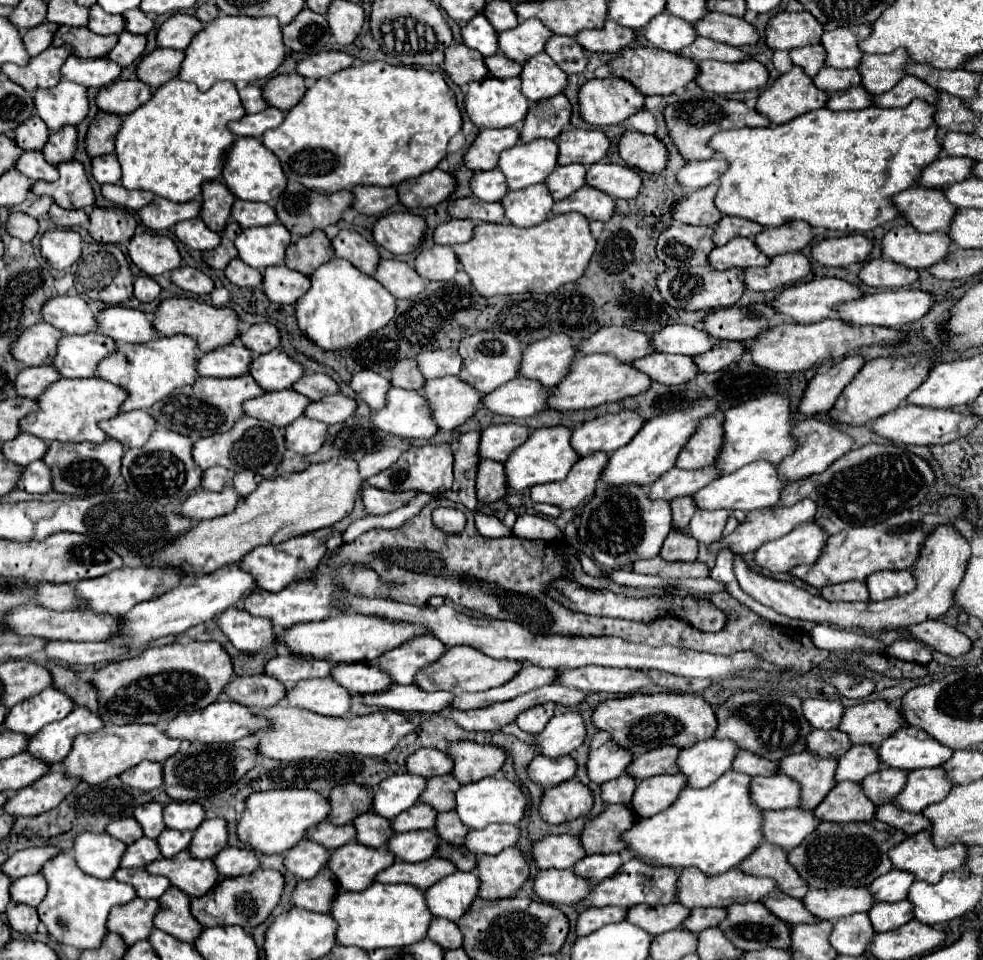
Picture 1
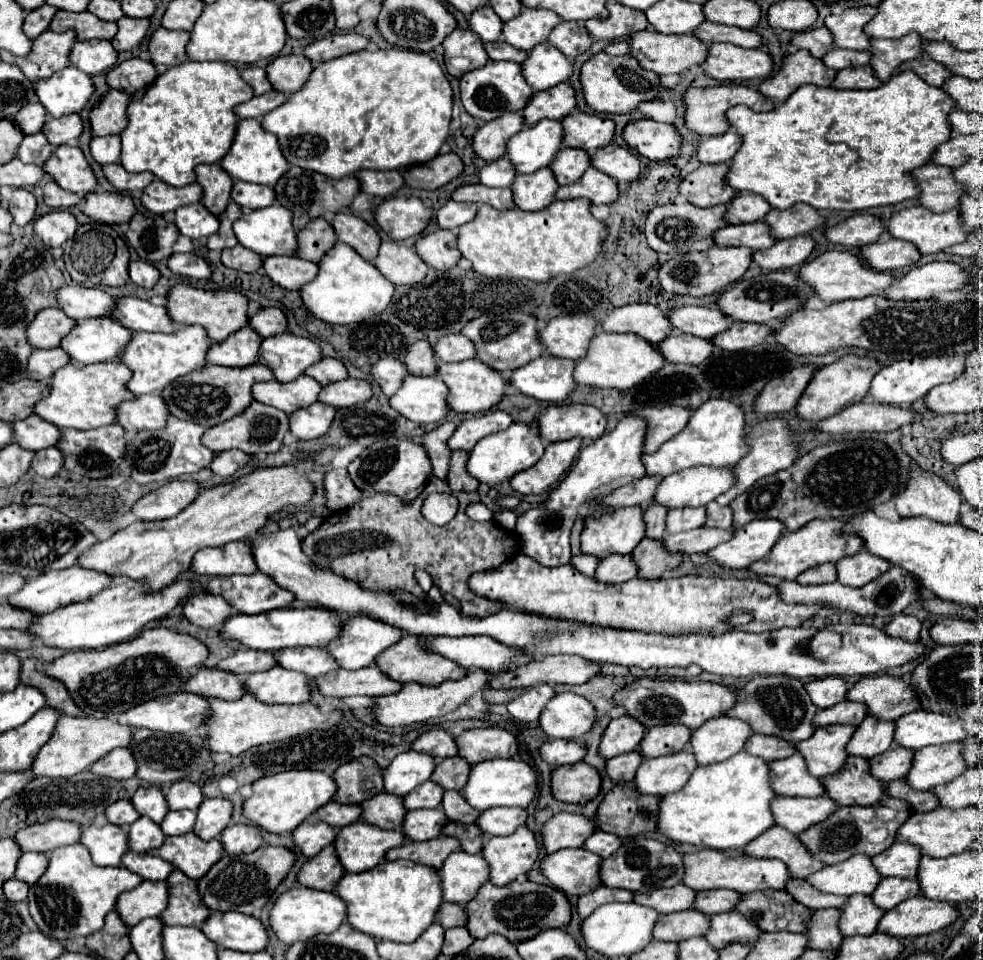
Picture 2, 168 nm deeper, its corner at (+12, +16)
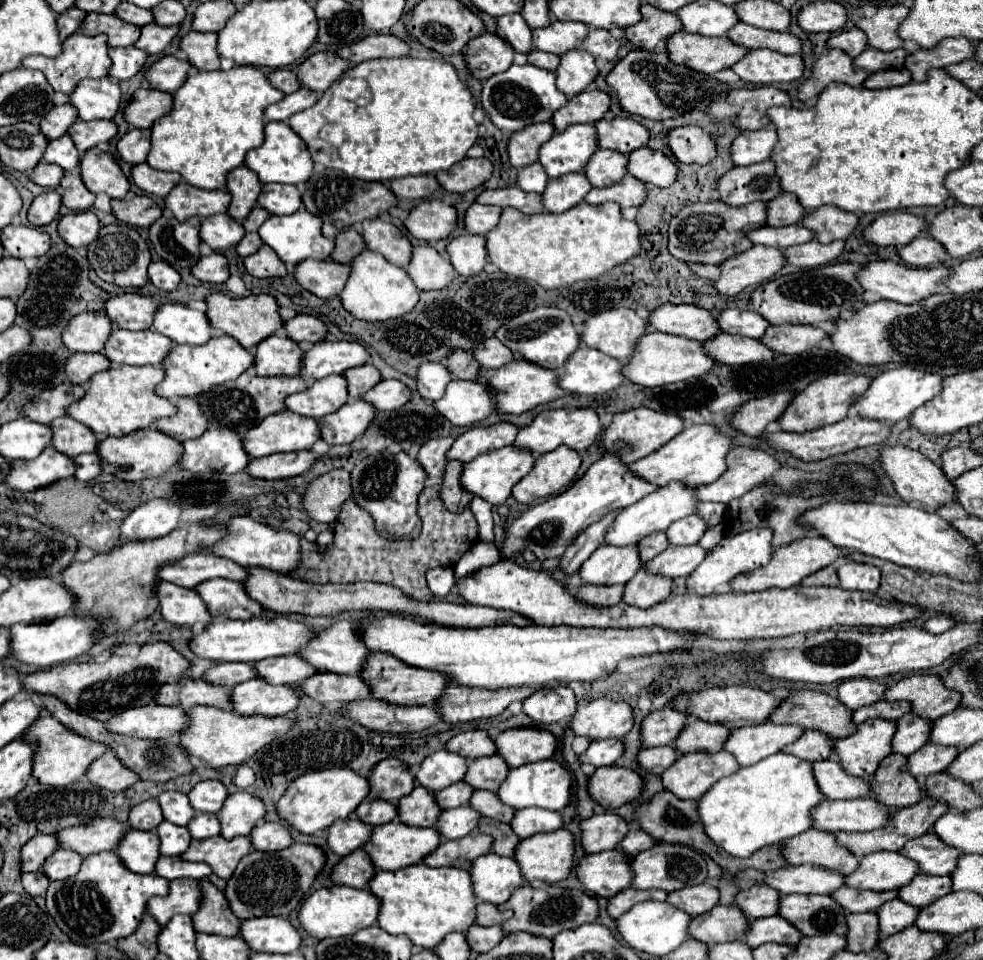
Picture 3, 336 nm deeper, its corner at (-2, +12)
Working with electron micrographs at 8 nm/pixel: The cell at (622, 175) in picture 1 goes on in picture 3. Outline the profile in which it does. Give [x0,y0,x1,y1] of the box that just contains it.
[629,148,677,186]

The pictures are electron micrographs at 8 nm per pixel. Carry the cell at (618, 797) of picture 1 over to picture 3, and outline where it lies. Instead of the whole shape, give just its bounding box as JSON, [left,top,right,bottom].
[639,746,679,774]

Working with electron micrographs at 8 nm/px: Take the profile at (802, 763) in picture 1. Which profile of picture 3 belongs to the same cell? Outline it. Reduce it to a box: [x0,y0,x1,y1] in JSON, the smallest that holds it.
[835,720,895,778]

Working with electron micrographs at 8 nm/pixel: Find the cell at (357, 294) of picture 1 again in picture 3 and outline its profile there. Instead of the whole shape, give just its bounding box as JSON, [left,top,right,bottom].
[339,248,419,322]

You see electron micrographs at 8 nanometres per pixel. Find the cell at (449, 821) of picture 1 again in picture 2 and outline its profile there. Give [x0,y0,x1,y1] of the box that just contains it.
[441,792,479,824]

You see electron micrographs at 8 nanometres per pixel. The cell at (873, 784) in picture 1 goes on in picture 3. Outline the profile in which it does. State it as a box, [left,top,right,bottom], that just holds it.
[907,744,959,776]

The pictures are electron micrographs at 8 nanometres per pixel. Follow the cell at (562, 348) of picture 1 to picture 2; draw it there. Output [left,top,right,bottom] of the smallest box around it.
[537,316,597,360]

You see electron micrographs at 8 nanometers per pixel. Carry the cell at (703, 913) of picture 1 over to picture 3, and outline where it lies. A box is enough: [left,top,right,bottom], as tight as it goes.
[735,884,779,920]

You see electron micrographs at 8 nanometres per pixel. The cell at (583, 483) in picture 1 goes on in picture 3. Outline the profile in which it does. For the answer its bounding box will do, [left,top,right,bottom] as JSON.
[511,446,581,504]

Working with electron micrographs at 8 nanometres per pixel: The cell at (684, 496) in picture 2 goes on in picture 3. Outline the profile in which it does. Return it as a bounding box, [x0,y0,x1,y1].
[603,484,697,546]

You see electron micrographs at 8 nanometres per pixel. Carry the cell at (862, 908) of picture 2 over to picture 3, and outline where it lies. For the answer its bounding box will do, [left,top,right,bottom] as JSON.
[877,898,919,936]

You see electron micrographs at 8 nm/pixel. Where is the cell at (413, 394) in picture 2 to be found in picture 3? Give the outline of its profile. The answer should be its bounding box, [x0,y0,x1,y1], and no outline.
[433,380,495,426]

